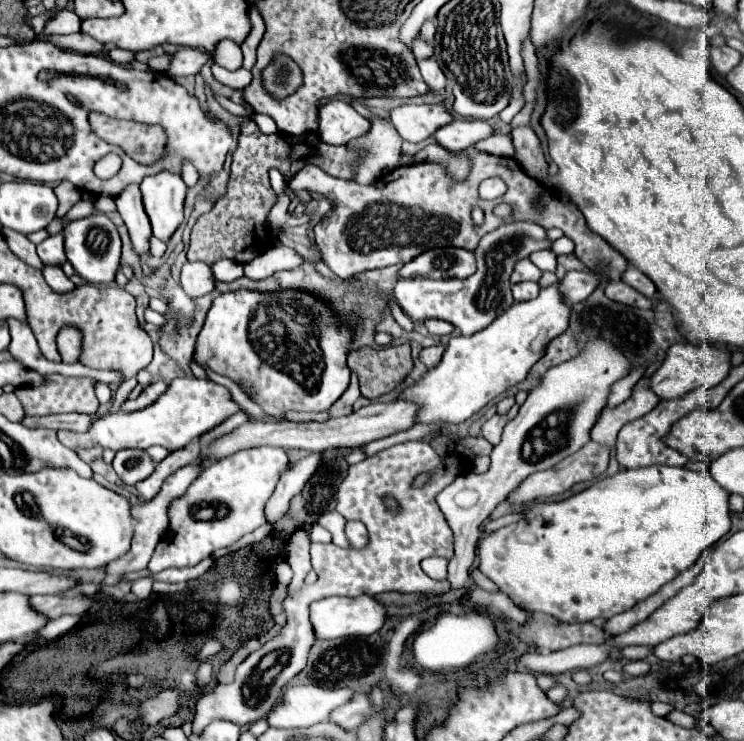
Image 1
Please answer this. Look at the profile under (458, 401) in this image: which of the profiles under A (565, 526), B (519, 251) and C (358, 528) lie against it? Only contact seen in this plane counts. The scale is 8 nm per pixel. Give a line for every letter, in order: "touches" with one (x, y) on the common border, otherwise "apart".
A: apart
B: touches (488, 325)
C: apart

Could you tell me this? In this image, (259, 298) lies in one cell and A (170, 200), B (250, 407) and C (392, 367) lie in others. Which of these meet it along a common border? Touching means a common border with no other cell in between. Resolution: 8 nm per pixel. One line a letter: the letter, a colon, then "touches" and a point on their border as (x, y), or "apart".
A: apart
B: touches (223, 375)
C: touches (348, 364)

